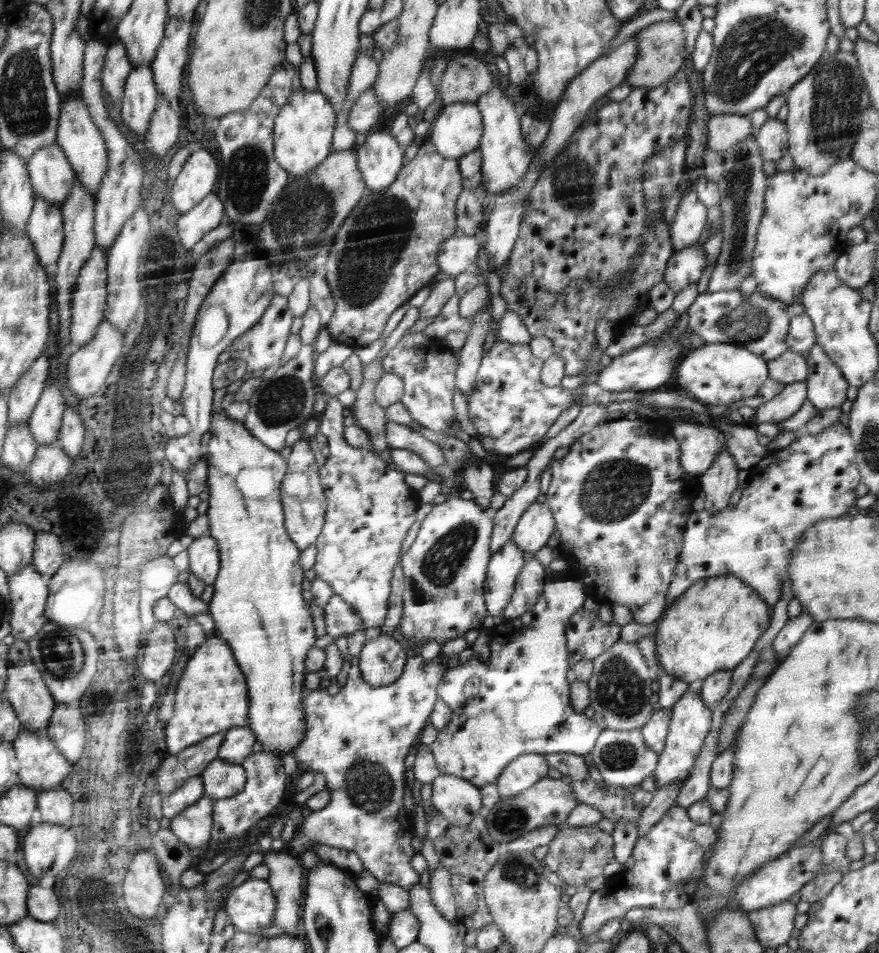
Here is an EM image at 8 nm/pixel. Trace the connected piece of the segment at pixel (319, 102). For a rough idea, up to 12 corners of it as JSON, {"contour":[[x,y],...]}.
{"contour":[[301,90],[278,113],[278,164],[314,171],[333,151],[333,103]]}

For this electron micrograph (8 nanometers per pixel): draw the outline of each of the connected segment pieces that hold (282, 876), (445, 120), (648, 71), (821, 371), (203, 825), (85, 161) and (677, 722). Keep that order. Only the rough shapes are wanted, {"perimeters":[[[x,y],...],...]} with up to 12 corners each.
{"perimeters":[[[264,853],[278,902],[275,924],[300,934],[302,868],[288,853]],[[476,103],[441,111],[427,139],[459,159],[480,148]],[[676,22],[640,29],[637,55],[622,83],[665,84],[682,66],[684,30]],[[819,344],[806,354],[807,400],[841,407],[850,385]],[[204,796],[171,818],[189,848],[212,837],[214,799]],[[80,92],[62,98],[58,144],[96,196],[109,154]],[[692,685],[670,708],[657,789],[685,783],[704,748],[710,708]]]}

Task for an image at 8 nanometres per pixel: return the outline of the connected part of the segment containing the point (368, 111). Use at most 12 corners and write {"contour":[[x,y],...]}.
{"contour":[[374,87],[361,92],[347,125],[366,133],[380,118],[383,106]]}

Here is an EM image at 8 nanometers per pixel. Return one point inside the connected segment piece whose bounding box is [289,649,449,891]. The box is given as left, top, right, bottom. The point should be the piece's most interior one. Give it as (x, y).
(360, 738)

